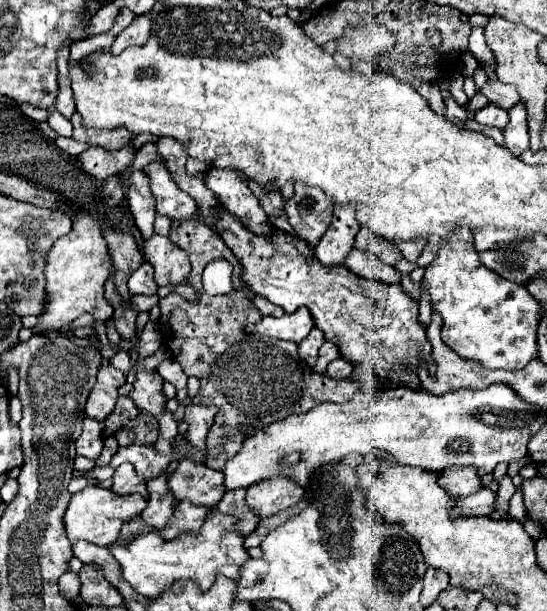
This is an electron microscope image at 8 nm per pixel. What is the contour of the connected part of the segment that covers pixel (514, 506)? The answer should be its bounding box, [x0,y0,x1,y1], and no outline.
[509,488,528,524]

